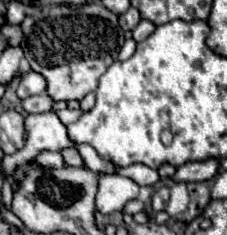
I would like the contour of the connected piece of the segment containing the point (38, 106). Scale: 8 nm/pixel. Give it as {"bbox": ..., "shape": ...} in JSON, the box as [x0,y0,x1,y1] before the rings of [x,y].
{"bbox":[22,93,54,113],"shape":[[[46,93],[32,95],[22,103],[26,113],[46,113],[46,111],[52,111],[52,105],[54,105],[54,101]]]}

